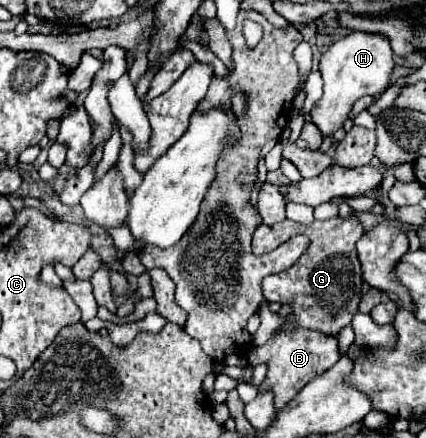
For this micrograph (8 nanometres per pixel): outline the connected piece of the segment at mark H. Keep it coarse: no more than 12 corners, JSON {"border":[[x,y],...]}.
{"border":[[354,31],[322,53],[310,117],[334,135],[354,101],[390,87],[394,53]]}

